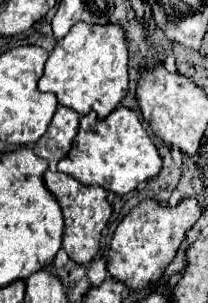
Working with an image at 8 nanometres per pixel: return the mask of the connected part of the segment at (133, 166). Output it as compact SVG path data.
M125 106L115 108L105 120L97 120L95 112L85 114L69 154L57 164L63 174L77 178L81 184L101 186L115 194L127 194L141 182L155 178L161 172L161 166L163 160L157 152L157 146L139 122L139 116Z

